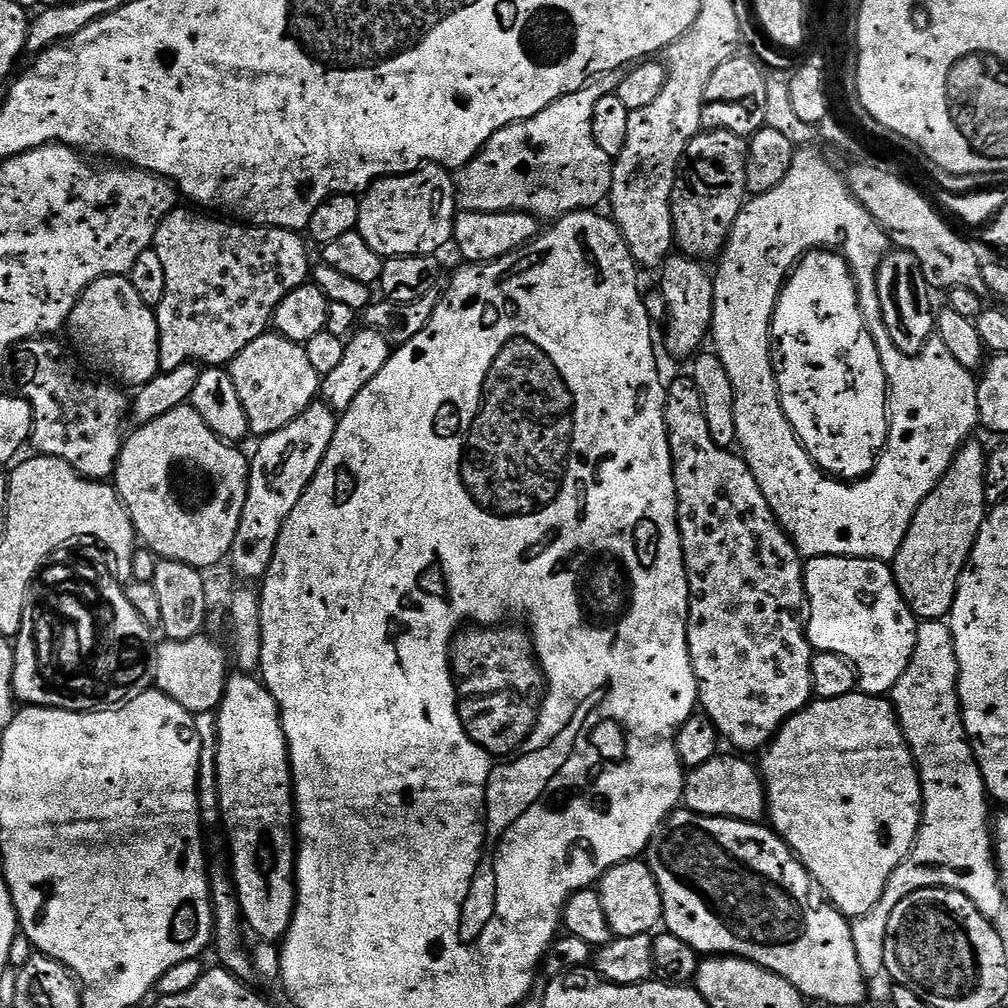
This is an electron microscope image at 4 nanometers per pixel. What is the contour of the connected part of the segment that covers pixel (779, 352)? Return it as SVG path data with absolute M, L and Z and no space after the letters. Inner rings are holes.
M817 250L807 252L799 264L792 269L789 277L784 282L784 288L774 310L772 319L772 343L774 345L774 363L776 365L776 385L780 391L782 410L790 422L790 426L796 432L796 437L802 442L802 446L812 455L812 463L817 464L825 473L847 481L867 478L876 468L880 456L884 453L884 447L888 441L888 379L882 370L882 362L878 350L872 341L872 335L864 326L864 316L860 312L860 299L856 293L856 279L852 277L852 271L844 257L836 250Z

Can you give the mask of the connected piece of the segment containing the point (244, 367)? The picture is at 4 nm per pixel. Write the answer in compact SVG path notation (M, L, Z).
M265 334L254 338L242 354L238 354L232 359L230 371L234 378L234 386L238 389L238 398L242 398L242 406L246 409L246 418L248 419L248 430L253 437L263 438L282 430L302 410L306 410L320 396L320 385L322 378L310 366L310 358L306 358L304 345L296 344L292 340L287 340L285 336L279 334Z

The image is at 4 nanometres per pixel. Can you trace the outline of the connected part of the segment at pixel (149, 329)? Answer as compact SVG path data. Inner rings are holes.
M127 275L103 276L94 281L68 315L67 332L80 347L79 355L85 361L93 360L102 371L113 372L121 385L145 384L160 371L160 335L155 311L138 298L138 290L134 290Z

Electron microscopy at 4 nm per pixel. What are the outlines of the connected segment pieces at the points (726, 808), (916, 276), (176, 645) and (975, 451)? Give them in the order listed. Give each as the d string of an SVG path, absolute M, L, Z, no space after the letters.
M717 754L710 762L691 769L684 778L682 804L687 811L700 816L721 816L731 820L760 822L768 810L768 794L764 791L764 777L755 763L747 764L739 755Z
M903 250L889 251L885 256L882 266L876 271L878 274L878 302L882 306L882 322L886 322L886 330L890 333L890 339L894 341L894 346L902 350L902 354L919 357L920 351L928 344L928 339L933 339L936 326L937 313L932 312L933 289L929 288L926 278L922 274L922 266L914 254Z
M201 634L194 638L186 638L185 640L165 639L164 645L160 648L160 684L159 691L165 692L170 698L174 698L174 702L178 702L178 706L182 706L186 711L193 714L197 712L216 712L220 707L224 691L228 689L228 679L230 670L228 670L228 662L230 666L230 656L224 653L224 648L216 640L211 640L208 634Z
M969 442L960 449L942 482L925 498L910 522L910 530L890 567L904 601L921 621L944 620L951 613L960 575L972 553L986 515L984 471L986 448Z

